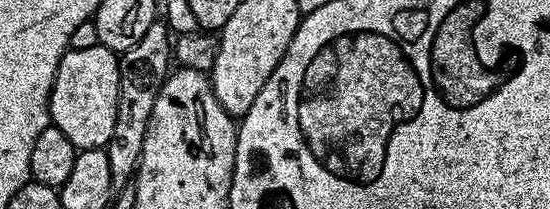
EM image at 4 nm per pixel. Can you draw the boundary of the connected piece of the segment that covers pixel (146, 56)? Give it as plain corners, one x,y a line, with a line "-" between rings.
164,20
153,21
151,27
143,35
143,39
120,56
119,63
120,87
115,128
105,148
111,166
112,187
115,191
130,184
136,174
155,99
171,69
171,33

